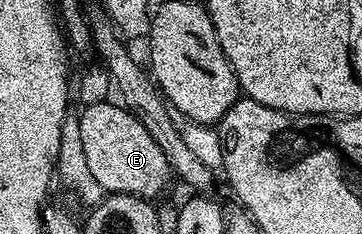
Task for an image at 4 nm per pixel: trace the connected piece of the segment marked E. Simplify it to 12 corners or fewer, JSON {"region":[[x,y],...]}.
{"region":[[114,100],[85,107],[79,144],[110,194],[158,200],[160,144]]}

